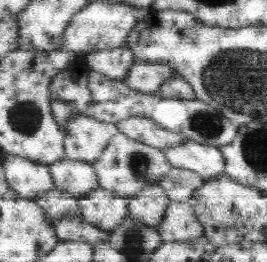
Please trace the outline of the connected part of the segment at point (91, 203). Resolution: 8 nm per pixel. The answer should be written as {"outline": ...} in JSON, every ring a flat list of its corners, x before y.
{"outline":[[102,188,79,197,79,217,107,232,117,227,128,215,129,196,119,196]]}

